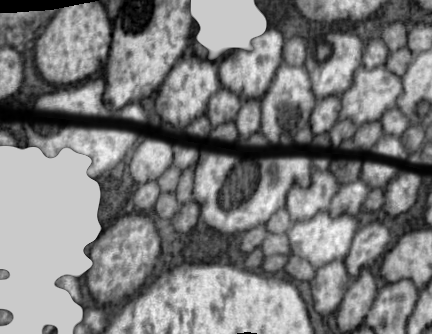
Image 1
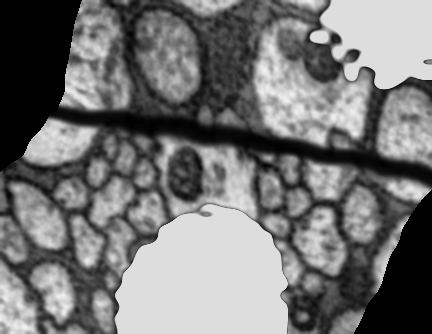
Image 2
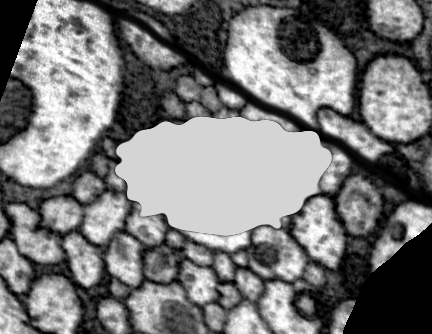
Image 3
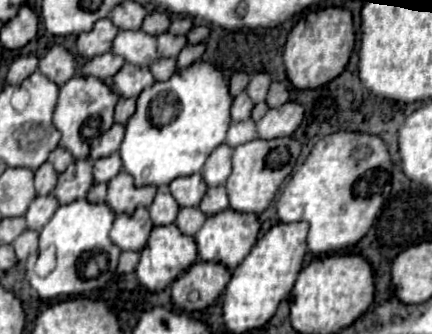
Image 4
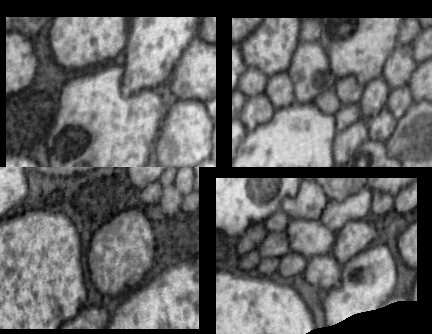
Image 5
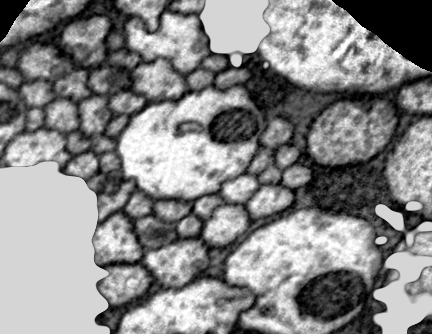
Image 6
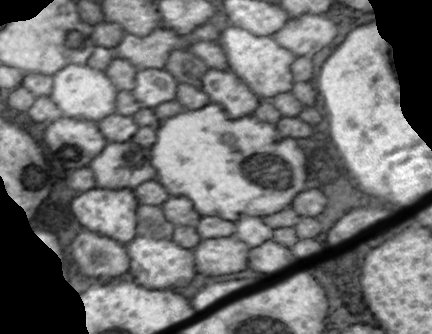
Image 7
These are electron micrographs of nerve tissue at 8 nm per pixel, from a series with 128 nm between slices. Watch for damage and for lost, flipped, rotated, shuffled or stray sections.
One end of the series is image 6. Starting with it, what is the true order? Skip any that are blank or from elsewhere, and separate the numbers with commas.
6, 7, 1, 3, 2, 5, 4

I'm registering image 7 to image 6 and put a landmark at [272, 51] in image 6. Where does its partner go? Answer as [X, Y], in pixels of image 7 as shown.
[341, 124]

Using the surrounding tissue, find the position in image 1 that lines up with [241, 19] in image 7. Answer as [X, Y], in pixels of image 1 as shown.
[372, 235]

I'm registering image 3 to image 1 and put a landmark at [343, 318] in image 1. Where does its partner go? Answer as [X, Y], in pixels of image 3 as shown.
[23, 217]

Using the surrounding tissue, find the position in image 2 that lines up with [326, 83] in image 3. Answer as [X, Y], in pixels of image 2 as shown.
[346, 109]

